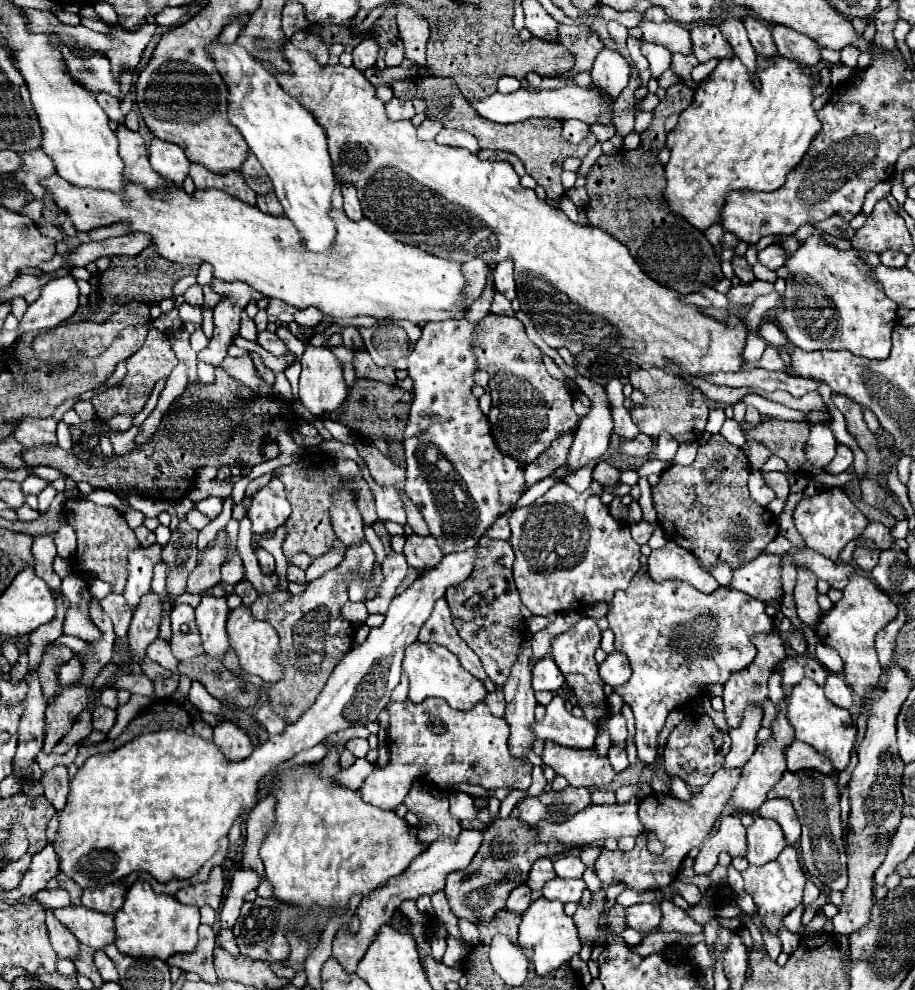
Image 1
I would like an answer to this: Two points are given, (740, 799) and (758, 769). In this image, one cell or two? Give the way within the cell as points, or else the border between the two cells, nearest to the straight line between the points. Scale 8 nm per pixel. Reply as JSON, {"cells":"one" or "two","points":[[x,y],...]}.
{"cells":"one","points":[[752,784]]}

